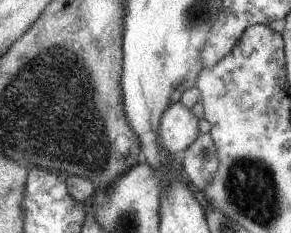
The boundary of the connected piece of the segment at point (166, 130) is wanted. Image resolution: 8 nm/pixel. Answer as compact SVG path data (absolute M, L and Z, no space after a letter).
M182 101L171 105L165 113L159 127L159 140L168 154L175 154L189 149L198 140L199 120L191 114L189 107Z

